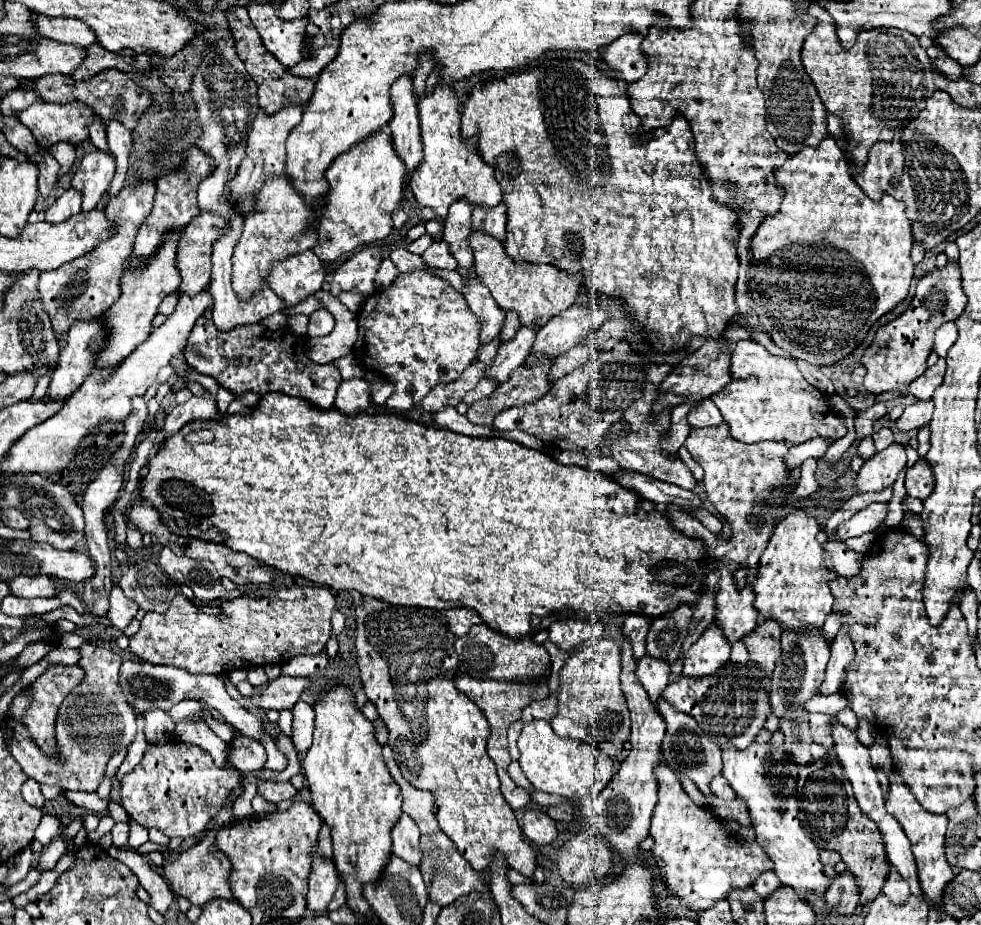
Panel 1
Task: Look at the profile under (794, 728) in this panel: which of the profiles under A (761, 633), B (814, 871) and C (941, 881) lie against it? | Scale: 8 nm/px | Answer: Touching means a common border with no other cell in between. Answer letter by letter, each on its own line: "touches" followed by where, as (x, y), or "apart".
A: touches (779, 655)
B: touches (789, 756)
C: apart

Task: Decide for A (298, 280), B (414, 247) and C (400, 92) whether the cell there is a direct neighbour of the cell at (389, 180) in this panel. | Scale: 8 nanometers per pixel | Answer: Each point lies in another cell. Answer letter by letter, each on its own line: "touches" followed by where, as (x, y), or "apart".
A: touches (317, 256)
B: apart
C: touches (398, 156)

